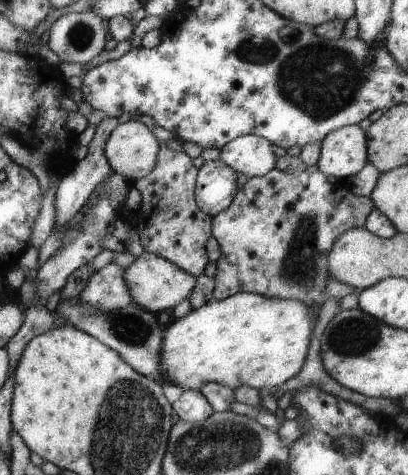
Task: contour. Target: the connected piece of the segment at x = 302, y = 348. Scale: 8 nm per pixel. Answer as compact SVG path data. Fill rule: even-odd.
M241 292L222 301L211 301L199 309L194 309L181 319L172 319L166 325L165 345L161 353L161 367L165 379L175 381L183 390L195 389L201 391L207 383L219 383L233 390L239 386L263 389L280 388L301 373L305 361L309 357L309 347L319 315L326 302L326 297L320 297L317 303L309 305L305 299L269 298L254 292Z

